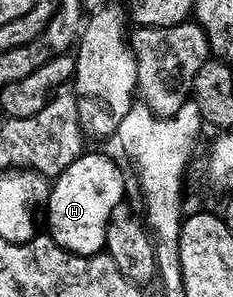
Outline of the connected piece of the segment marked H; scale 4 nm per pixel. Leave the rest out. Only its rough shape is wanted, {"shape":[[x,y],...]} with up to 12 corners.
{"shape":[[81,153],[51,180],[47,234],[75,255],[105,250],[124,175]]}

